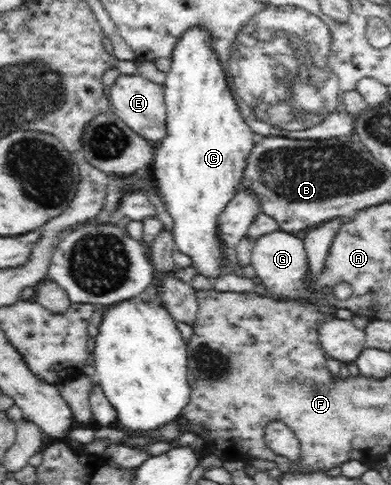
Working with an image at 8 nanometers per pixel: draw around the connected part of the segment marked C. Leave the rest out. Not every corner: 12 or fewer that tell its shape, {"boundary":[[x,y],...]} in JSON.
{"boundary":[[205,25],[162,84],[158,195],[177,250],[222,276],[219,216],[254,132]]}

